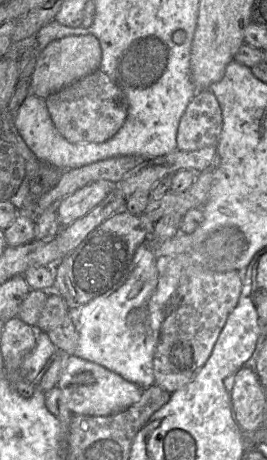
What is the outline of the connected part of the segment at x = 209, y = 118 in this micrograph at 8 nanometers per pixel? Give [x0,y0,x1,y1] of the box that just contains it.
[177,89,222,151]

